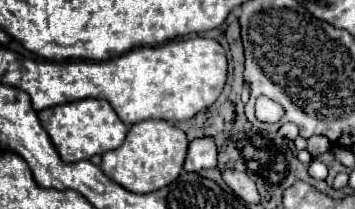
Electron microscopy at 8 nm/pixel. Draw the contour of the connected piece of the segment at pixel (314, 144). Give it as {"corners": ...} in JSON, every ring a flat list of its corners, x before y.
{"corners":[[310,137,308,139,308,153,312,155,312,157,318,157,318,155,322,155,322,153,326,153,326,151,330,151,330,147,332,147,332,143,328,141,328,137]]}

